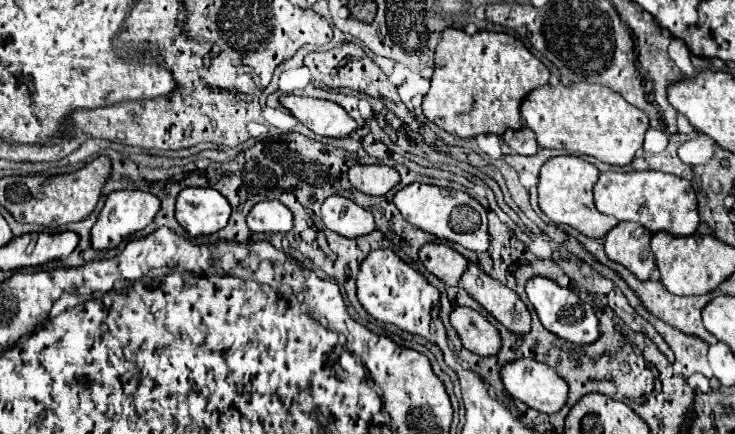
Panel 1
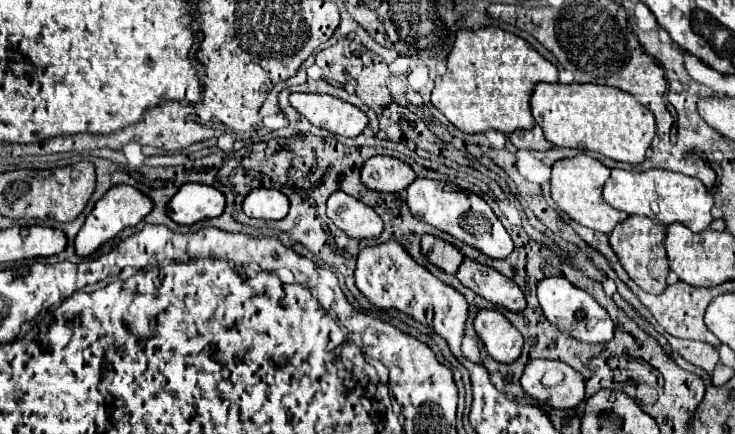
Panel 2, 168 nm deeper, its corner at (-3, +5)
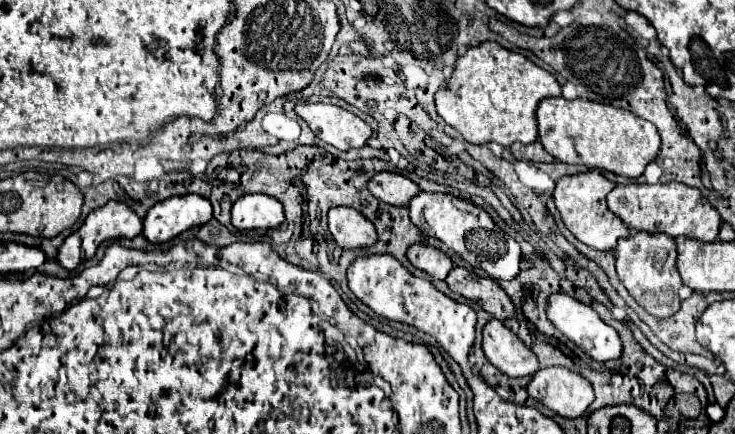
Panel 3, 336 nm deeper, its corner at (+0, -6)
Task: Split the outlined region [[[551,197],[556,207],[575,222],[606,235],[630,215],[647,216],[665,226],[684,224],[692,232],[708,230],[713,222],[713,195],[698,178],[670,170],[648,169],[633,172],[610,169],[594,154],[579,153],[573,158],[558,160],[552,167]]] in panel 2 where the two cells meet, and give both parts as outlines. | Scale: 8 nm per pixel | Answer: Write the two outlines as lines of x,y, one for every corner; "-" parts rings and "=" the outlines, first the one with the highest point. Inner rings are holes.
579,153
573,158
564,158
558,160
552,167
551,173
551,197
556,207
565,212
575,220
575,222
590,228
590,230
600,232
606,235
612,234
613,230
624,222
630,214
617,210
607,204
603,198
603,187
610,178
611,169
602,164
594,154
=
612,169
610,178
603,187
603,198
607,204
630,215
647,216
665,226
684,224
692,232
708,230
713,222
711,208
714,207
713,195
707,191
698,178
670,170
648,169
633,172

